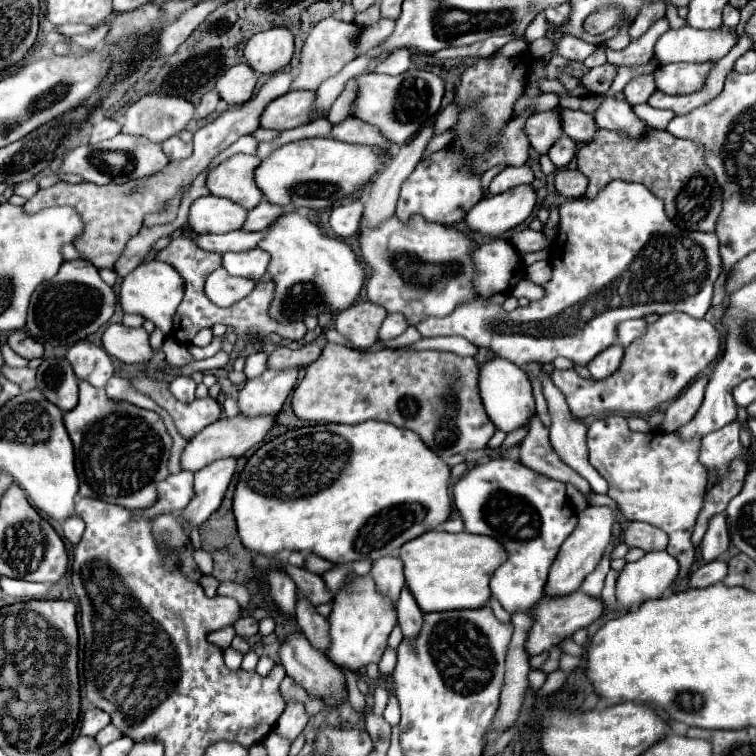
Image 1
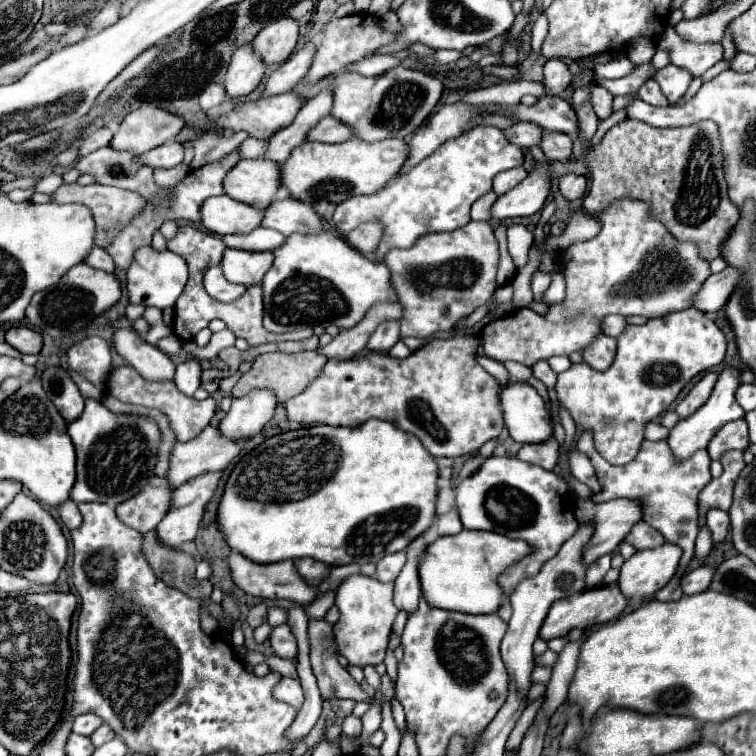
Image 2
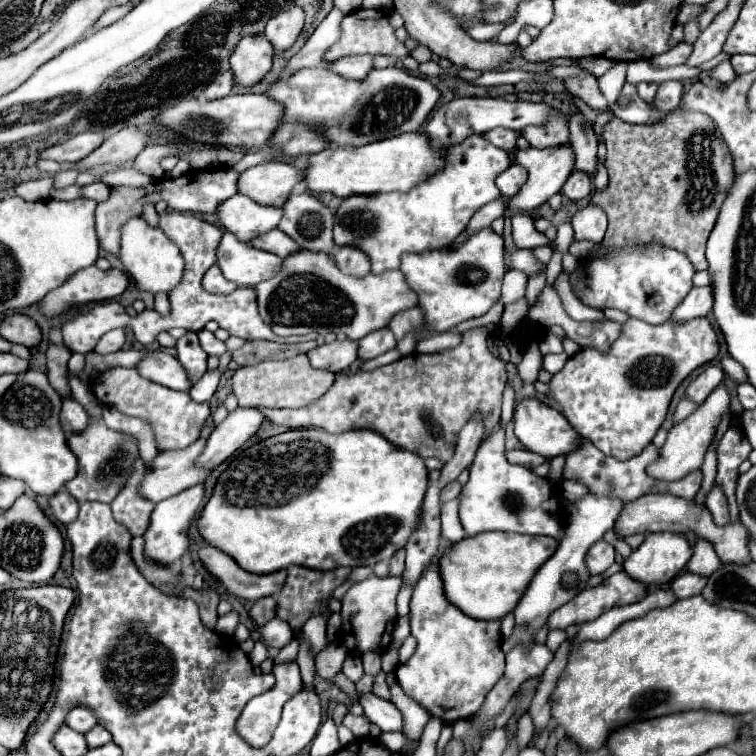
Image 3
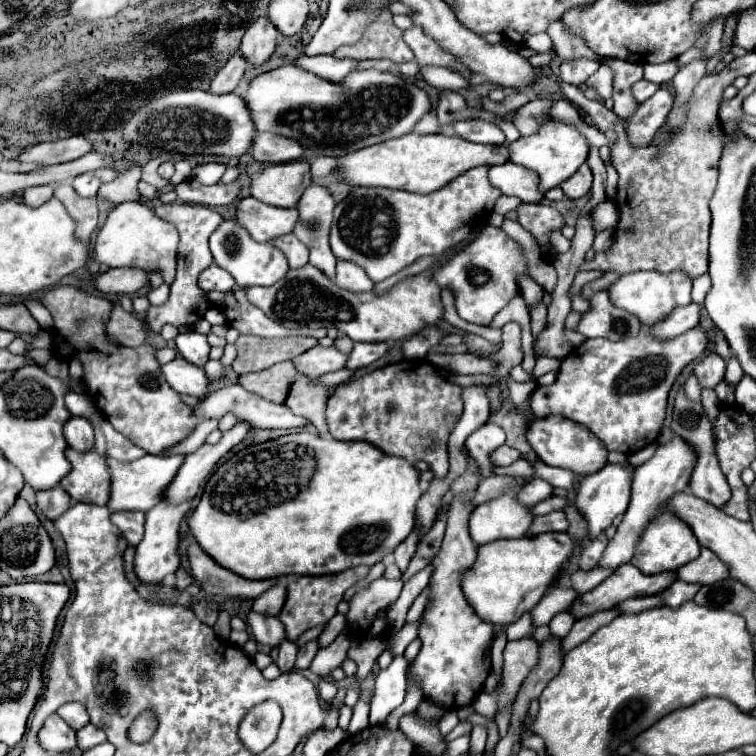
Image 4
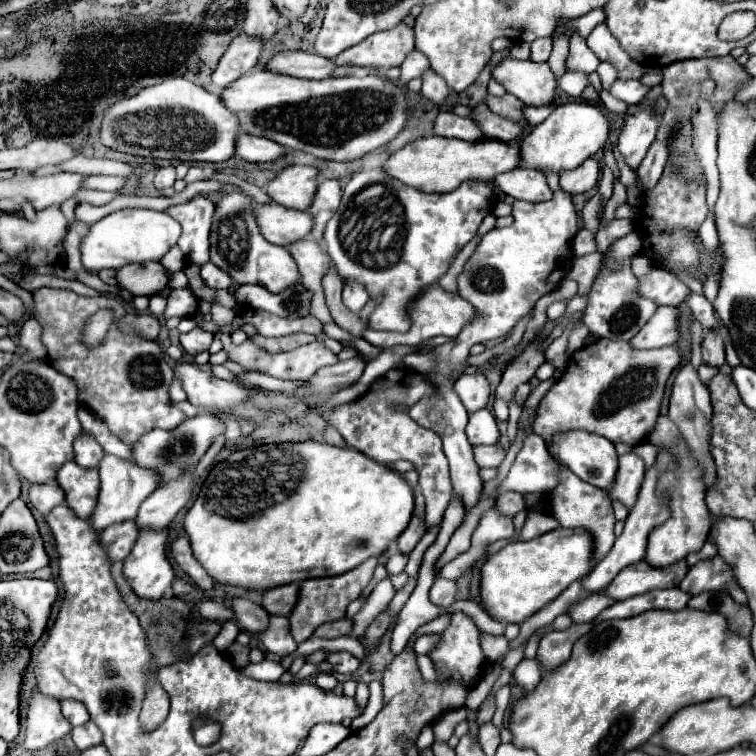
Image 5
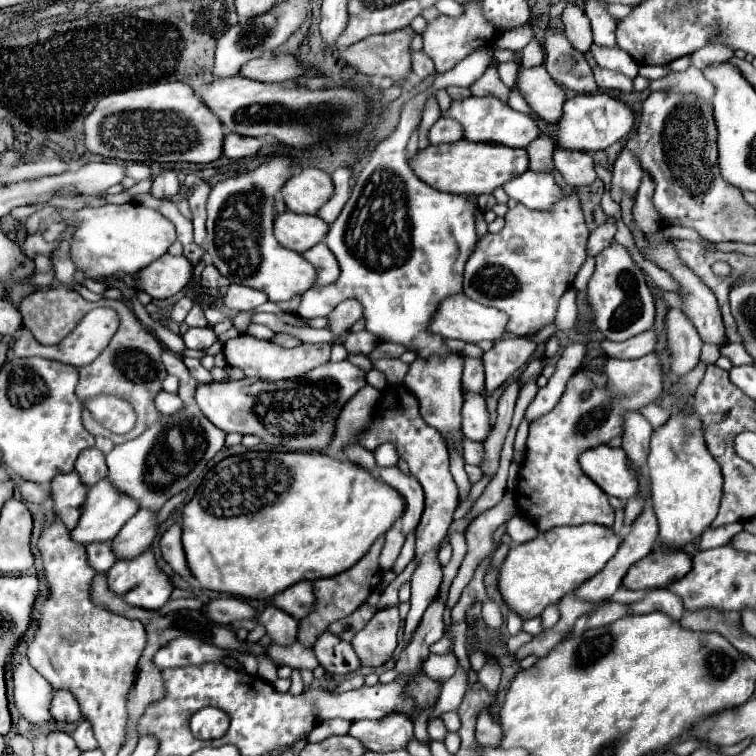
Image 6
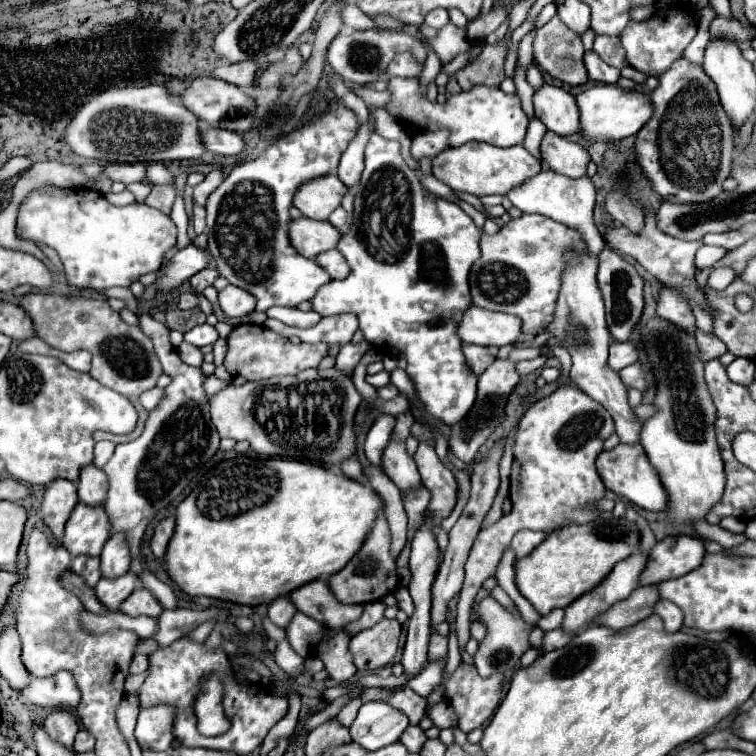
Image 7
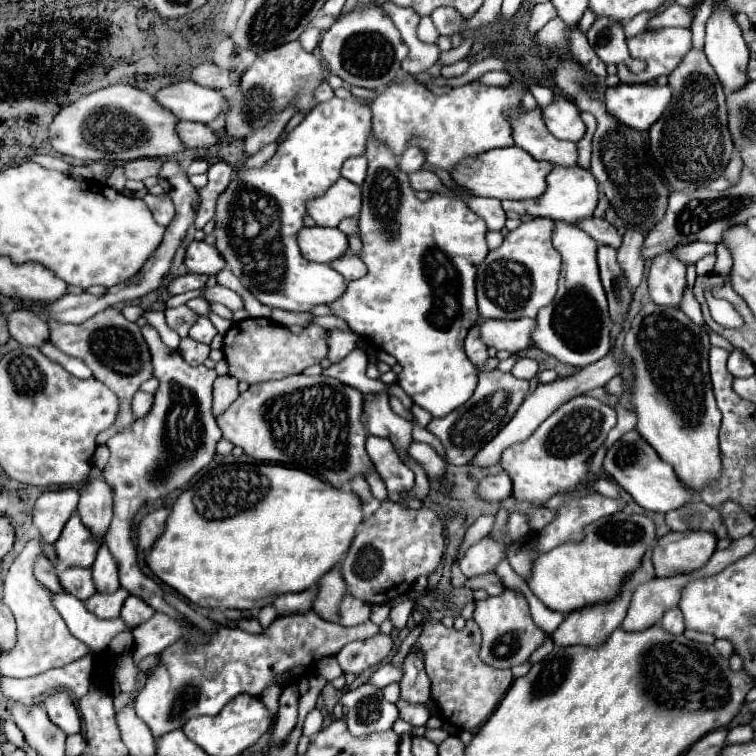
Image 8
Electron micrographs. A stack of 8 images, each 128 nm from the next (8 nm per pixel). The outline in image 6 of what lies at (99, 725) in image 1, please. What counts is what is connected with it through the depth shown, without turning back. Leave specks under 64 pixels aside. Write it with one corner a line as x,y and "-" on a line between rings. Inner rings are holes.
56,690
54,694
54,700
52,700
52,708
50,712
54,714
54,718
58,722
80,722
82,720
82,714
80,714
80,706
76,702
76,698
64,690

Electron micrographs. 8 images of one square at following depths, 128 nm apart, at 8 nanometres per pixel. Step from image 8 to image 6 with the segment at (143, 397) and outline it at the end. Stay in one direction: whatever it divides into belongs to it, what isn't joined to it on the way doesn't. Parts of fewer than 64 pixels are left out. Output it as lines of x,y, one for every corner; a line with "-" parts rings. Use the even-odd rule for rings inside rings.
162,390
156,396
156,408
158,408
160,414
166,414
166,416
176,414
176,410
180,410
180,406
184,406
184,404
182,404
182,400
176,394
168,394
168,392

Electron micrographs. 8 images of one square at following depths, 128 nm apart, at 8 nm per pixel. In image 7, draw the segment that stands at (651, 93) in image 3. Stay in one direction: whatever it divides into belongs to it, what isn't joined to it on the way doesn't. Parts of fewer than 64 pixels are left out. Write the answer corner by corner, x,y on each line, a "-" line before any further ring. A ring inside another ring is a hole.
586,52
584,54
584,64
588,70
590,80
604,82
604,84
616,84
620,80
620,70
604,64
596,52

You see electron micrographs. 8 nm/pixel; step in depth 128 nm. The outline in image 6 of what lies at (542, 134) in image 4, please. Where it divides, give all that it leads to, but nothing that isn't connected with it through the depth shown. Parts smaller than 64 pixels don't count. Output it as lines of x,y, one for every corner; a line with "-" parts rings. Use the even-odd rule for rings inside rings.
606,92
578,94
578,96
574,96
574,98
564,102
562,116
556,122
554,148
568,150
568,152
604,150
610,144
618,142
622,136
626,136
630,132
632,124
634,124
634,114
624,102
608,96

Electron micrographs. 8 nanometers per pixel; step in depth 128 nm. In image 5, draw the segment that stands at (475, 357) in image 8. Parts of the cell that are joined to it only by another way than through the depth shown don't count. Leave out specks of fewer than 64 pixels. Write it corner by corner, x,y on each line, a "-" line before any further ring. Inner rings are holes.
462,374
456,382
454,382
454,390
460,396
462,404
466,406
468,414
472,414
472,410
482,410
488,404
488,396
490,396
490,386
484,374

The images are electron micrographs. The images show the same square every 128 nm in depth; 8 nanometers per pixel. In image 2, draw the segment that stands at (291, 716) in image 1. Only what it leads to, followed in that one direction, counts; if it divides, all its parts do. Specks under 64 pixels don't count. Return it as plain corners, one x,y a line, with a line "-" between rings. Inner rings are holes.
282,678
280,684
274,688
274,698
294,706
296,710
300,710
300,706
304,704
304,692
298,680
292,678

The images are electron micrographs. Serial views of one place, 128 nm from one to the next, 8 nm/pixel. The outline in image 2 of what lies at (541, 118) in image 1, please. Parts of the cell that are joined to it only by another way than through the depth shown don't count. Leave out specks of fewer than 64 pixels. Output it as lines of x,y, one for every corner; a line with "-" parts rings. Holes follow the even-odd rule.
518,122
512,128
506,128
504,134
506,134
508,140
512,140
514,144
518,144
520,148
538,146
540,138
542,138
542,130
534,122

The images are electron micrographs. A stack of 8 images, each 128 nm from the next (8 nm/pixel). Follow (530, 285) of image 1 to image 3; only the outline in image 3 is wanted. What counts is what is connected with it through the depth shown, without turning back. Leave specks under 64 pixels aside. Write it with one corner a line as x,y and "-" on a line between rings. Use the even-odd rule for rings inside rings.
560,272
560,274
558,274
558,278
556,278
556,282
554,282
554,288
556,288
556,292
558,292
558,296
560,296
562,304
564,304
566,314
568,314
572,320
588,320
588,322
600,320
600,318
598,318
598,314
602,314
600,310
590,308
590,306
584,306
584,304
574,296
566,272

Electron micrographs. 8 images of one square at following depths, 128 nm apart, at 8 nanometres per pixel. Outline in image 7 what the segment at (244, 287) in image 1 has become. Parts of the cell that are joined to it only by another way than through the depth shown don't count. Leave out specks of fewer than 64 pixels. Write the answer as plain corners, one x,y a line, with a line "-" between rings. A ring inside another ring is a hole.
204,268
204,270
200,270
198,274
194,274
194,276
190,278
190,284
192,284
194,292
200,294
200,292
204,292
204,288
212,286
218,276
220,276
220,274
218,274
216,268

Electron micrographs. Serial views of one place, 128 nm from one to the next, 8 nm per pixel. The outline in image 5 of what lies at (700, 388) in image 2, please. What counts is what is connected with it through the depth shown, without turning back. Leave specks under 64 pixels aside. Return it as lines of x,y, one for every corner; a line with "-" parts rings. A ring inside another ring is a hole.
708,332
702,340
702,364
716,368
724,364
724,344
718,332

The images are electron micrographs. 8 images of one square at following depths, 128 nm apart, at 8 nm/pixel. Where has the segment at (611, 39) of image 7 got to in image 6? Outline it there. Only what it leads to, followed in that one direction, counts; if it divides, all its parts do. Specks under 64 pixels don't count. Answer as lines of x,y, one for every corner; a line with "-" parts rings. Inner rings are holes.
592,46
592,56
596,58
600,68
608,68
614,72
622,72
628,78
634,78
638,74
638,64
620,48
602,48

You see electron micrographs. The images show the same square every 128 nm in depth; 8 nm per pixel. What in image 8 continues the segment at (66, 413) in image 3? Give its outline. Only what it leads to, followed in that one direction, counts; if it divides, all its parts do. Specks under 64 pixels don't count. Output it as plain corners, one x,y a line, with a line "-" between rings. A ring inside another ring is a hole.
90,478
80,488
78,514
92,534
102,542
112,520
112,488
102,478

